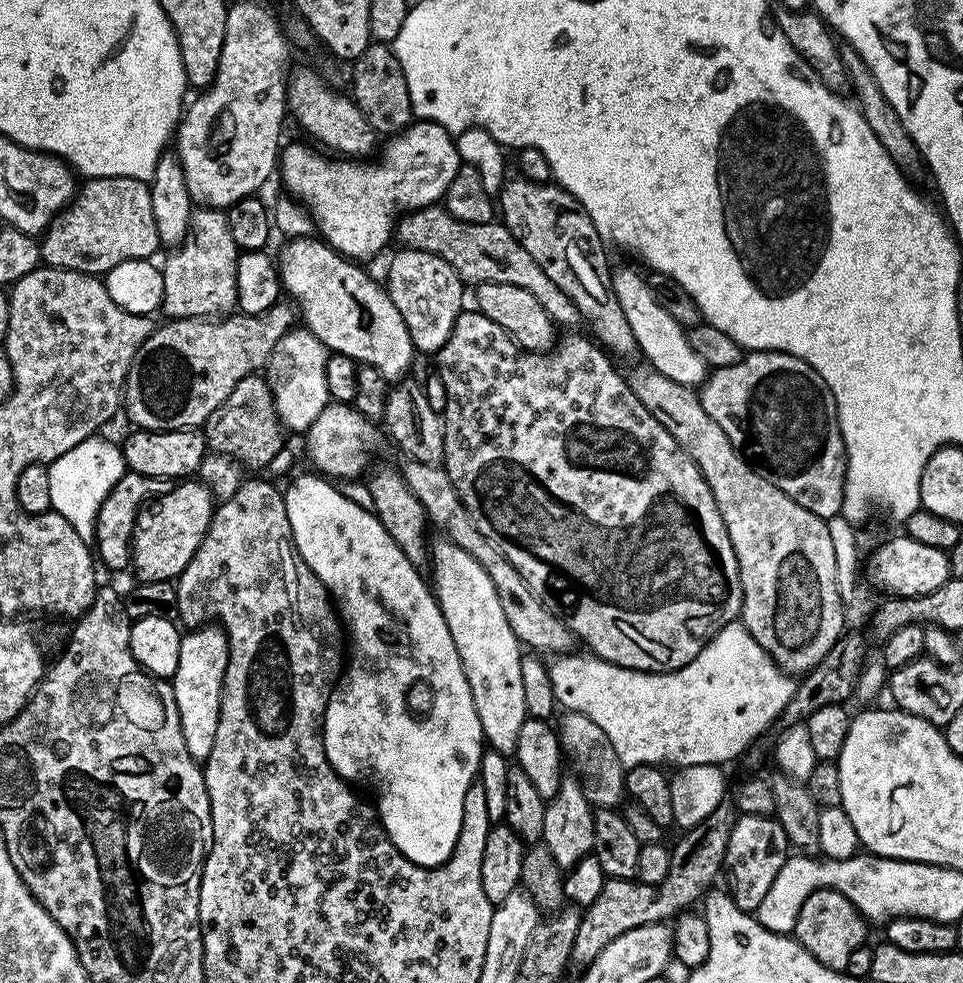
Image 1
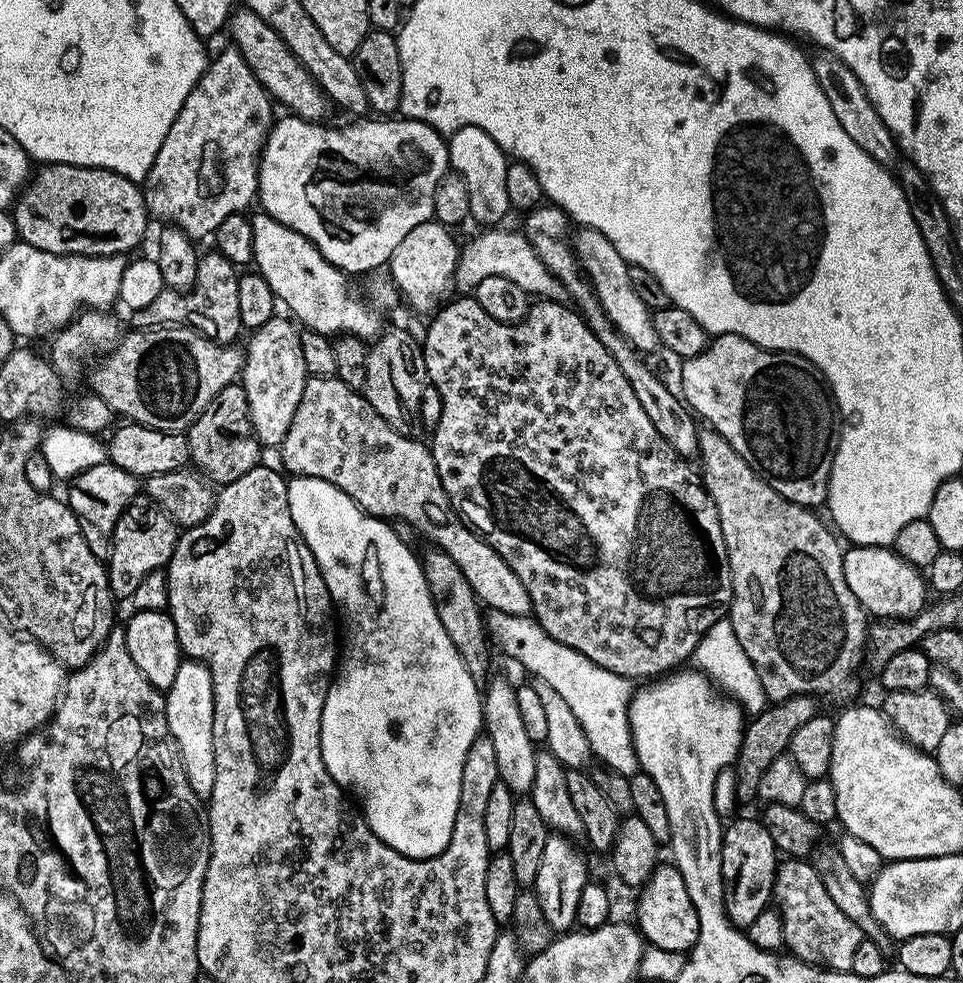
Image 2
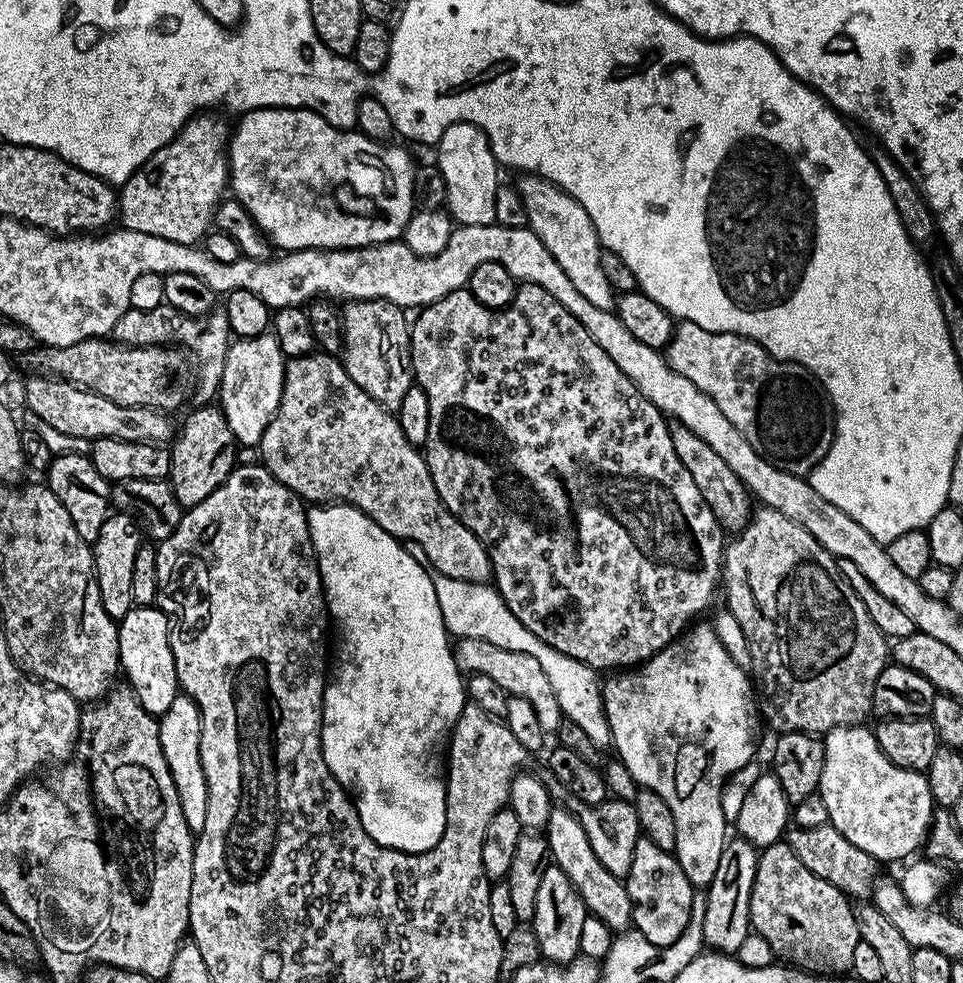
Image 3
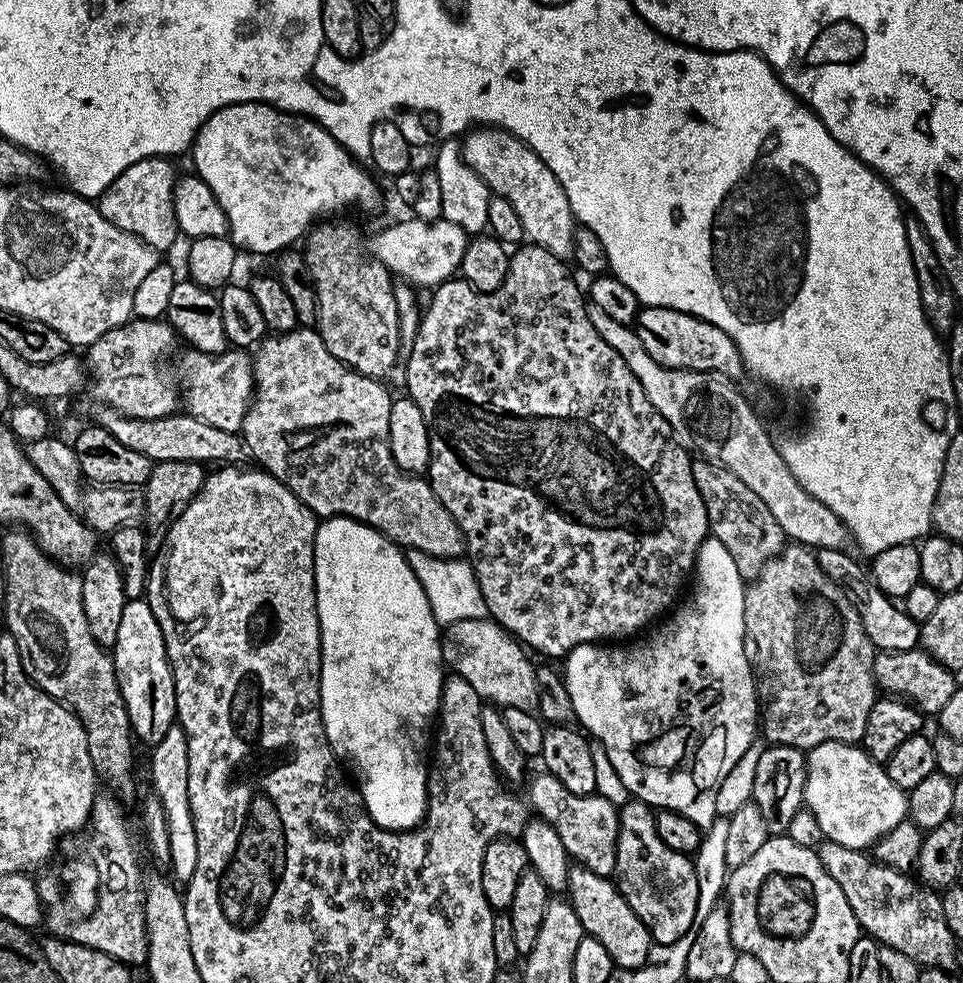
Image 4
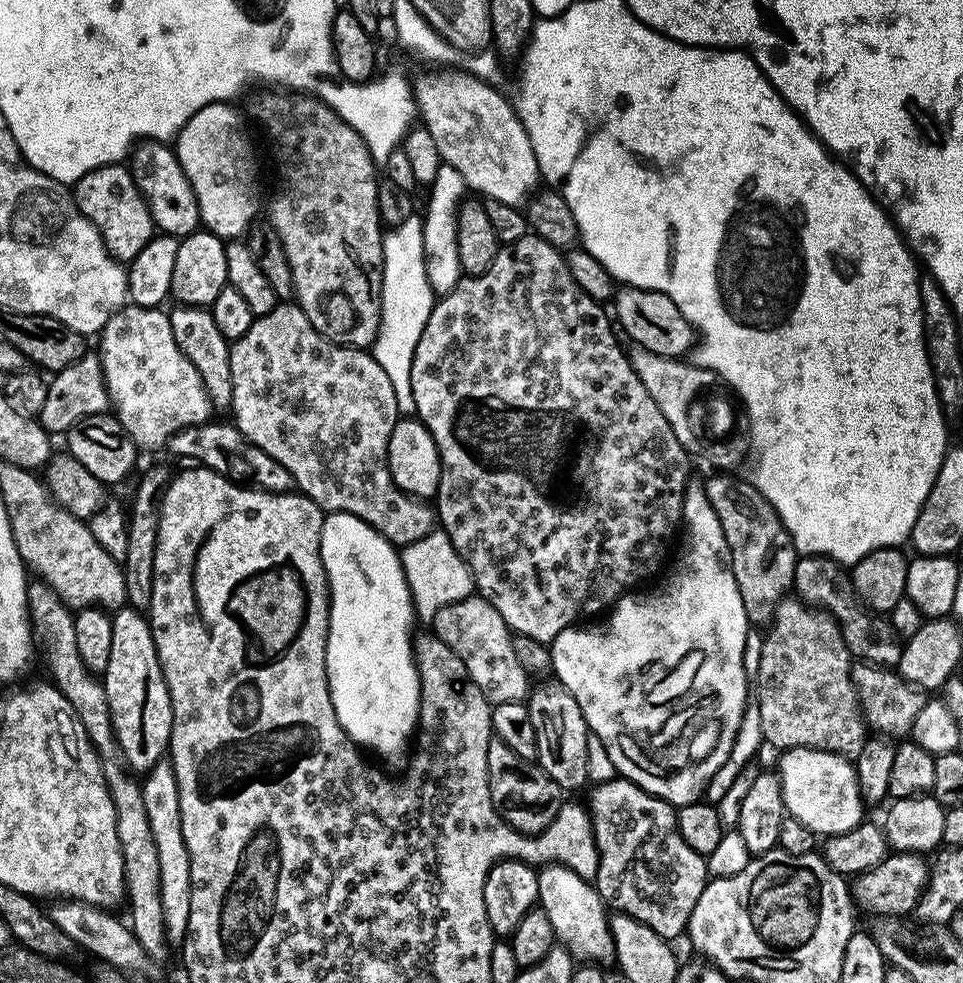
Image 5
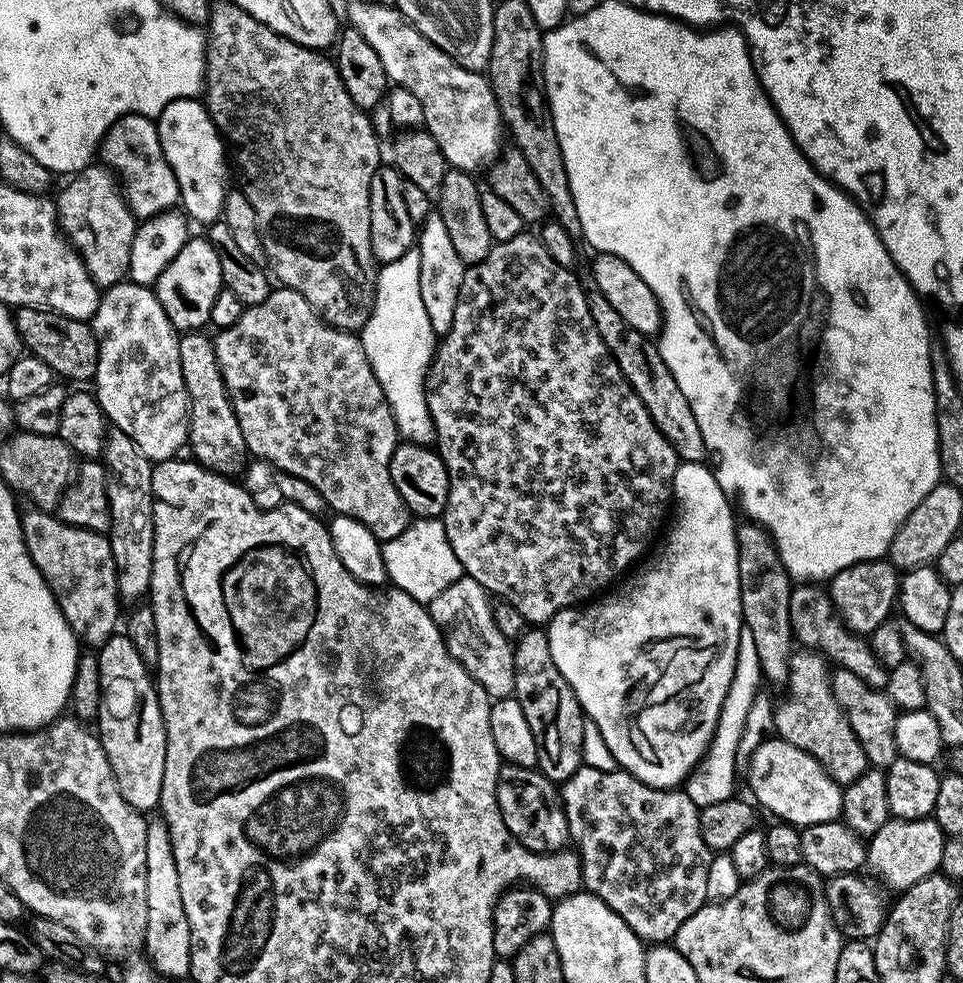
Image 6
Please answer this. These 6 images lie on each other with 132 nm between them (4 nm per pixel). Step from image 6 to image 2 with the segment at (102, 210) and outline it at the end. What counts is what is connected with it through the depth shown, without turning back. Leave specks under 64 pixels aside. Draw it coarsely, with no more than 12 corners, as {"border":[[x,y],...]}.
{"border":[[235,46],[142,181],[149,217],[211,237],[257,199],[274,101]]}

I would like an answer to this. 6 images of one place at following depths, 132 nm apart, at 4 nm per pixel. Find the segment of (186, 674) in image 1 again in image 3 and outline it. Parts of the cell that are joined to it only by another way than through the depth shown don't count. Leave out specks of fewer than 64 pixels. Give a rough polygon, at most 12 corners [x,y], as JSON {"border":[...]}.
{"border":[[178,694],[159,717],[162,754],[194,834],[206,826],[200,711]]}

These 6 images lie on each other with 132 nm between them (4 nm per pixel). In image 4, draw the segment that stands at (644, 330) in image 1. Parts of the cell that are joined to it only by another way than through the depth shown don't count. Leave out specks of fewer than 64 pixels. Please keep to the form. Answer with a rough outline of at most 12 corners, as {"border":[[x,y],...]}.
{"border":[[480,126],[464,161],[506,198],[525,237],[573,255],[566,190],[516,136]]}

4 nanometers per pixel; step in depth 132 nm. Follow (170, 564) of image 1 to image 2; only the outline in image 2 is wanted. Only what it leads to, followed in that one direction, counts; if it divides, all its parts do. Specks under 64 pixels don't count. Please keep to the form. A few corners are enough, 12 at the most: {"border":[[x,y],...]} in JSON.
{"border":[[147,494],[118,518],[108,589],[127,601],[174,554],[178,526]]}

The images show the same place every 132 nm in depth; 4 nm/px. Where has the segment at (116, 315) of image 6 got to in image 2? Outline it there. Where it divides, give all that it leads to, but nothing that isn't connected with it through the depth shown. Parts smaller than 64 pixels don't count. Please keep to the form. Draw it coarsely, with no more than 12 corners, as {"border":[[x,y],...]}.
{"border":[[291,319],[244,354],[248,419],[264,446],[294,422],[309,378]]}

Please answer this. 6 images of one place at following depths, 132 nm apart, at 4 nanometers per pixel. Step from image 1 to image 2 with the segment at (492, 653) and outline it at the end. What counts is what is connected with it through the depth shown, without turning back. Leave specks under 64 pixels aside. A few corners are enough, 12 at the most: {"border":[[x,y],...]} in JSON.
{"border":[[489,679],[483,731],[499,783],[531,793],[537,745],[526,734],[516,688]]}

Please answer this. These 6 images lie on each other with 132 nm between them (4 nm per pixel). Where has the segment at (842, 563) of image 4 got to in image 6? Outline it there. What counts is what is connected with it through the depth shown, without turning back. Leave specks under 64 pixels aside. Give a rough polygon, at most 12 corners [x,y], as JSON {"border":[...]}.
{"border":[[823,583],[790,594],[790,630],[801,649],[887,689],[890,669],[851,632]]}

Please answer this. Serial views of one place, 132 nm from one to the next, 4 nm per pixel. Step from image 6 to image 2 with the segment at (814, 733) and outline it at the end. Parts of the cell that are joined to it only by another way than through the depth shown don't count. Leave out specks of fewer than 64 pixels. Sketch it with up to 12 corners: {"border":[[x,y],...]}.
{"border":[[722,434],[702,483],[767,699],[850,699],[870,620],[844,548]]}

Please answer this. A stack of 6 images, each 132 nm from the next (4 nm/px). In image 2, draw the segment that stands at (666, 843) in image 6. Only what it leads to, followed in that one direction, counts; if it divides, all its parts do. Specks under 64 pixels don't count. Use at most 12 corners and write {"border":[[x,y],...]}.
{"border":[[661,863],[639,889],[651,947],[691,953],[698,914],[682,874]]}

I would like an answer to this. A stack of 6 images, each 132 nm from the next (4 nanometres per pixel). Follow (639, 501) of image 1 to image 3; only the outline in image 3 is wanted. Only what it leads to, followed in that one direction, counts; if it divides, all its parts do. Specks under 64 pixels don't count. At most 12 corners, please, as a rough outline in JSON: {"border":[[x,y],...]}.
{"border":[[542,286],[410,324],[442,502],[546,646],[722,584],[669,421]]}

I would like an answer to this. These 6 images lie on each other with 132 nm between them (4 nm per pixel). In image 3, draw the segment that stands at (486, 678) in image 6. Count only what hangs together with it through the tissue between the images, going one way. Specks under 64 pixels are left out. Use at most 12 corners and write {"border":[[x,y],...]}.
{"border":[[457,639],[461,673],[526,698],[546,734],[559,733],[558,698],[536,659]]}

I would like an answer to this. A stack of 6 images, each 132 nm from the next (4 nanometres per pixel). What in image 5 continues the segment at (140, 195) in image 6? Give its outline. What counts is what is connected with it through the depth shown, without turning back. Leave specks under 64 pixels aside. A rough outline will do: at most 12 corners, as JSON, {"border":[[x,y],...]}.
{"border":[[167,143],[133,147],[130,171],[152,223],[201,227],[192,184]]}

